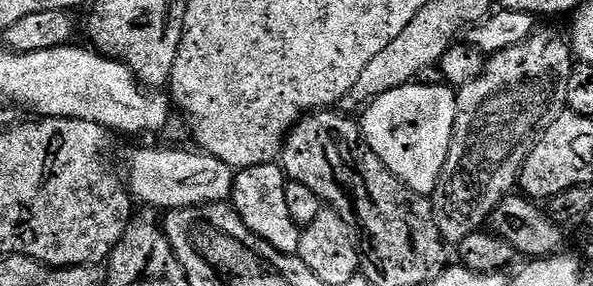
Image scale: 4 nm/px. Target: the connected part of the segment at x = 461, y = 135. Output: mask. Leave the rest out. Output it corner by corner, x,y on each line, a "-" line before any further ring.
534,32
532,37
528,37
523,43
511,47
507,51
499,51
492,54
488,58
485,70
479,75
479,79
475,79
467,87
456,90
457,95
457,118
455,119
455,127
453,128
453,138
449,144
449,154
445,160
445,166
441,172
441,178
437,180
437,191
432,194
433,214
437,220
437,226
441,231
441,236
449,243
460,243
466,241
472,233
478,232
482,228
481,225
490,220
496,209
501,206
502,201
510,196
518,188
521,180
521,172
527,163
527,159
531,155
531,151
535,151
535,147
543,139
543,135
547,135
547,131
551,127
551,123
555,123
569,108
567,103
567,83
573,74
575,64
575,54
571,48
570,42
565,41
561,37
556,37
553,33

